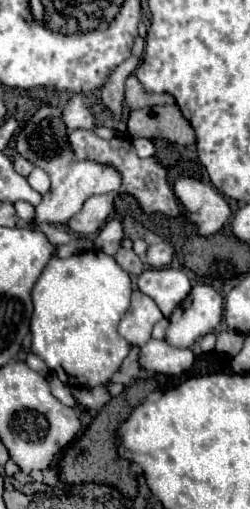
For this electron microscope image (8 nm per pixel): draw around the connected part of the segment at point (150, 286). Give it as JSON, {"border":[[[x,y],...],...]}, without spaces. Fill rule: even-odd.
{"border":[[[150,268],[138,276],[138,288],[150,296],[168,318],[172,310],[190,294],[192,284],[184,269]]]}

